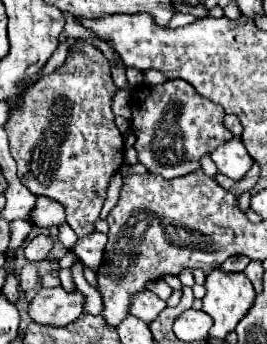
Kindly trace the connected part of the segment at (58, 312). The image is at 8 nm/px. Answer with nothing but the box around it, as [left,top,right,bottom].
[30,286,86,326]

